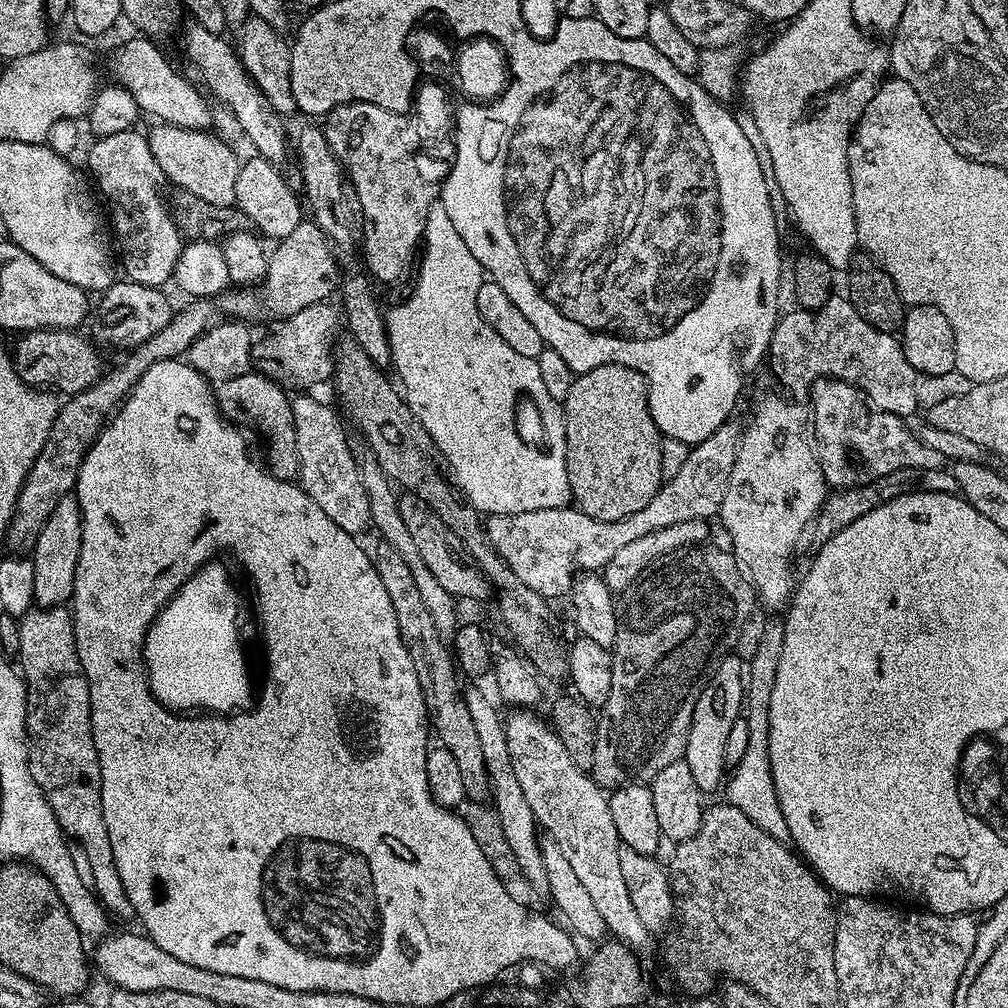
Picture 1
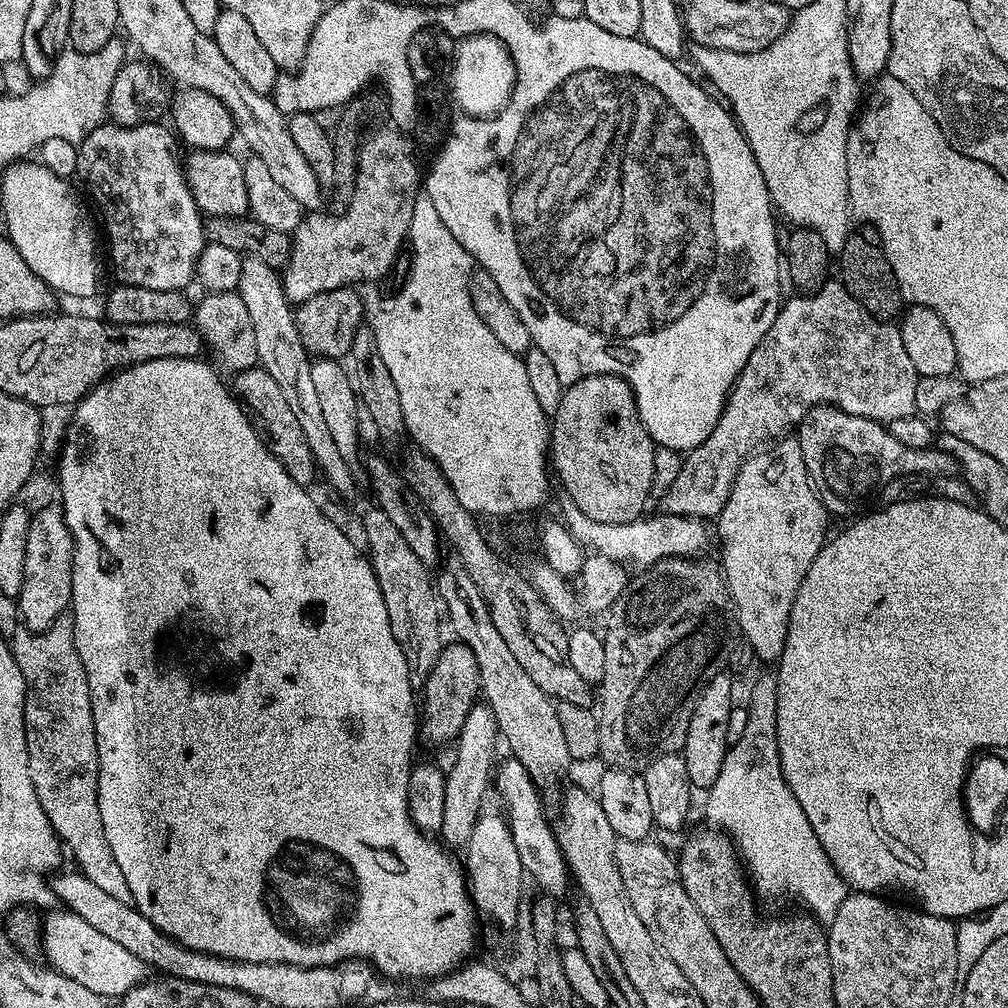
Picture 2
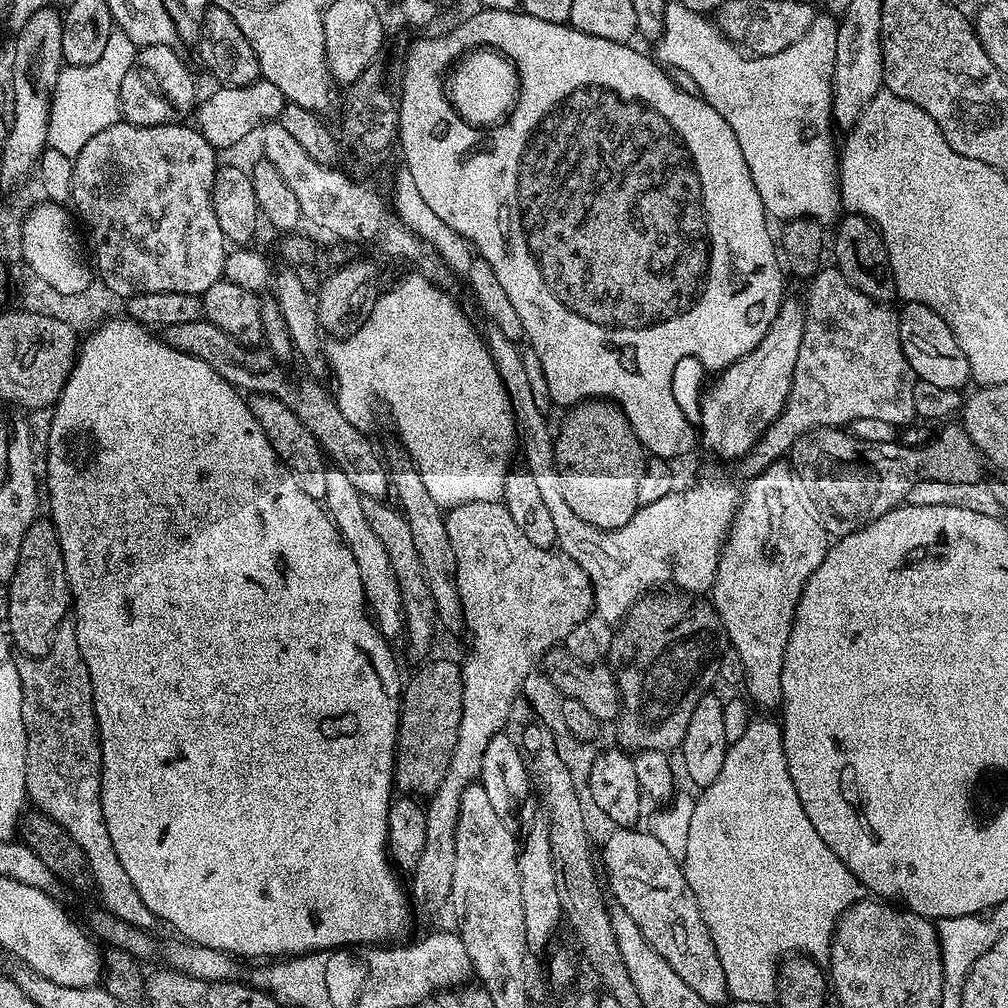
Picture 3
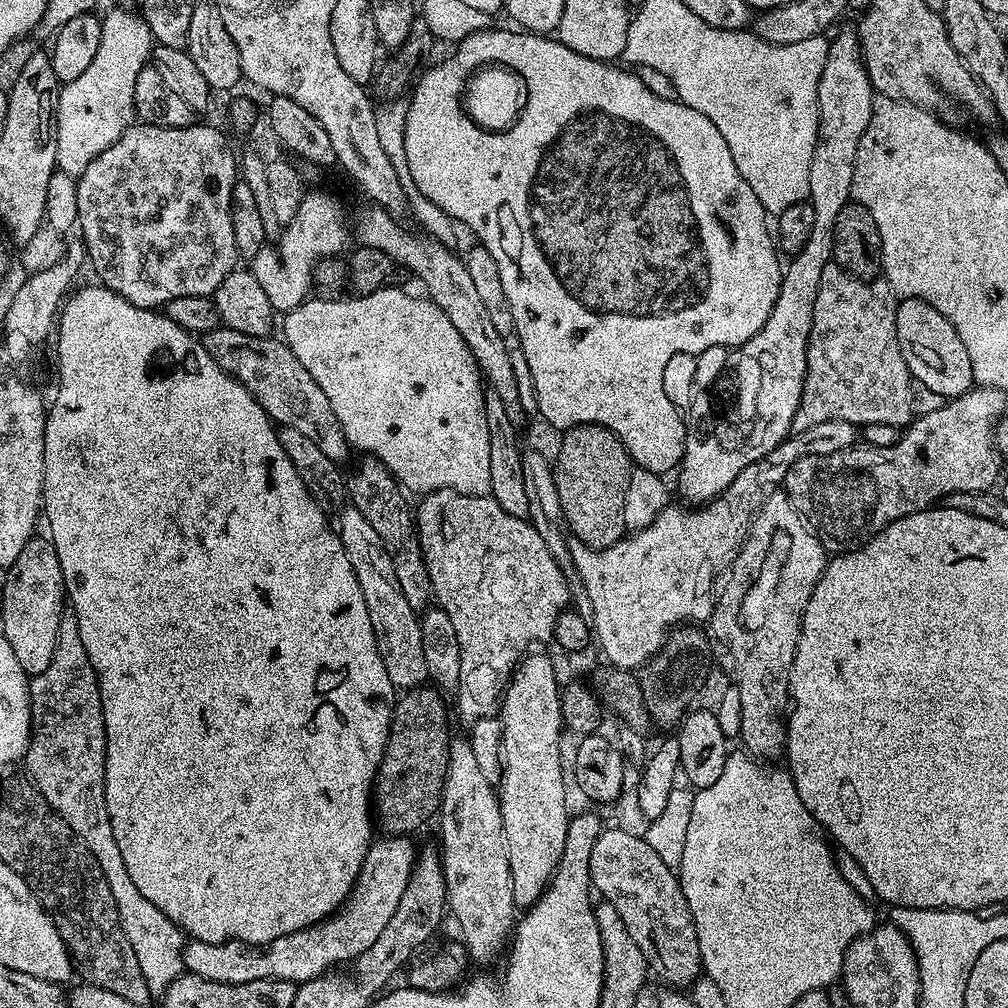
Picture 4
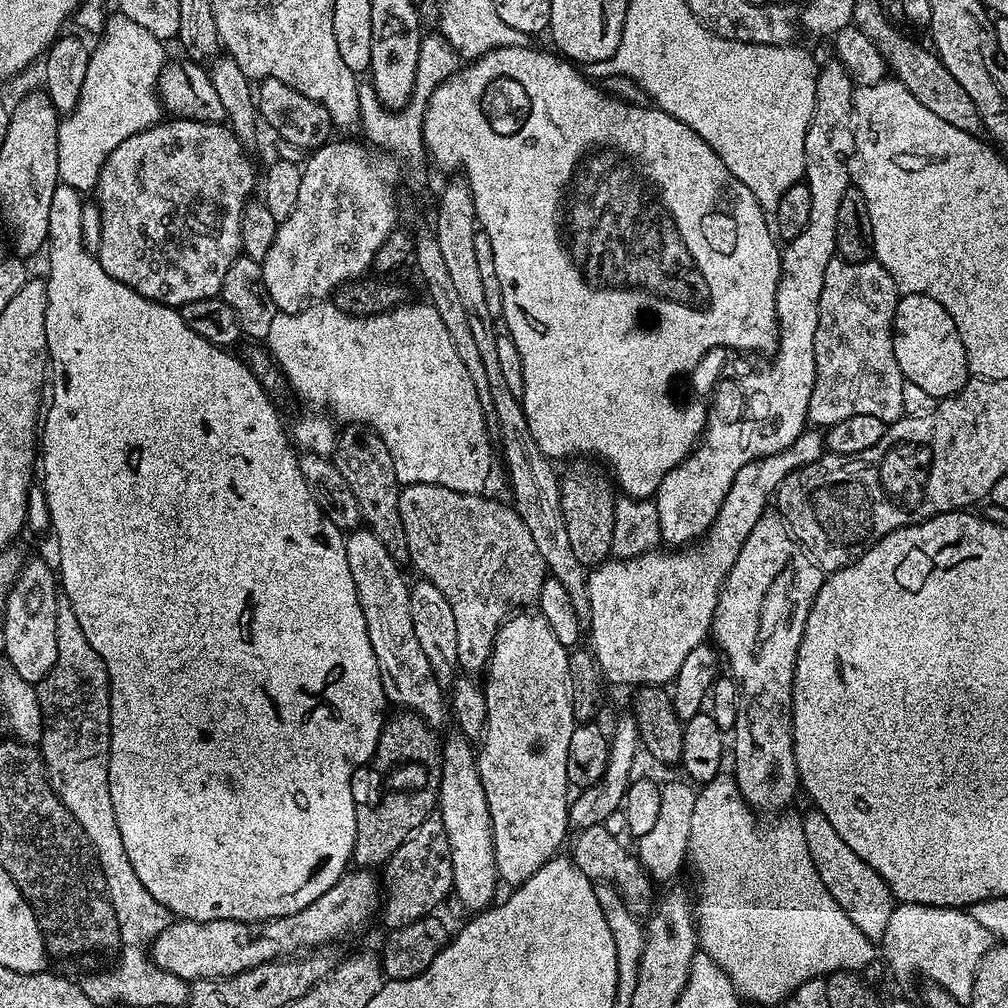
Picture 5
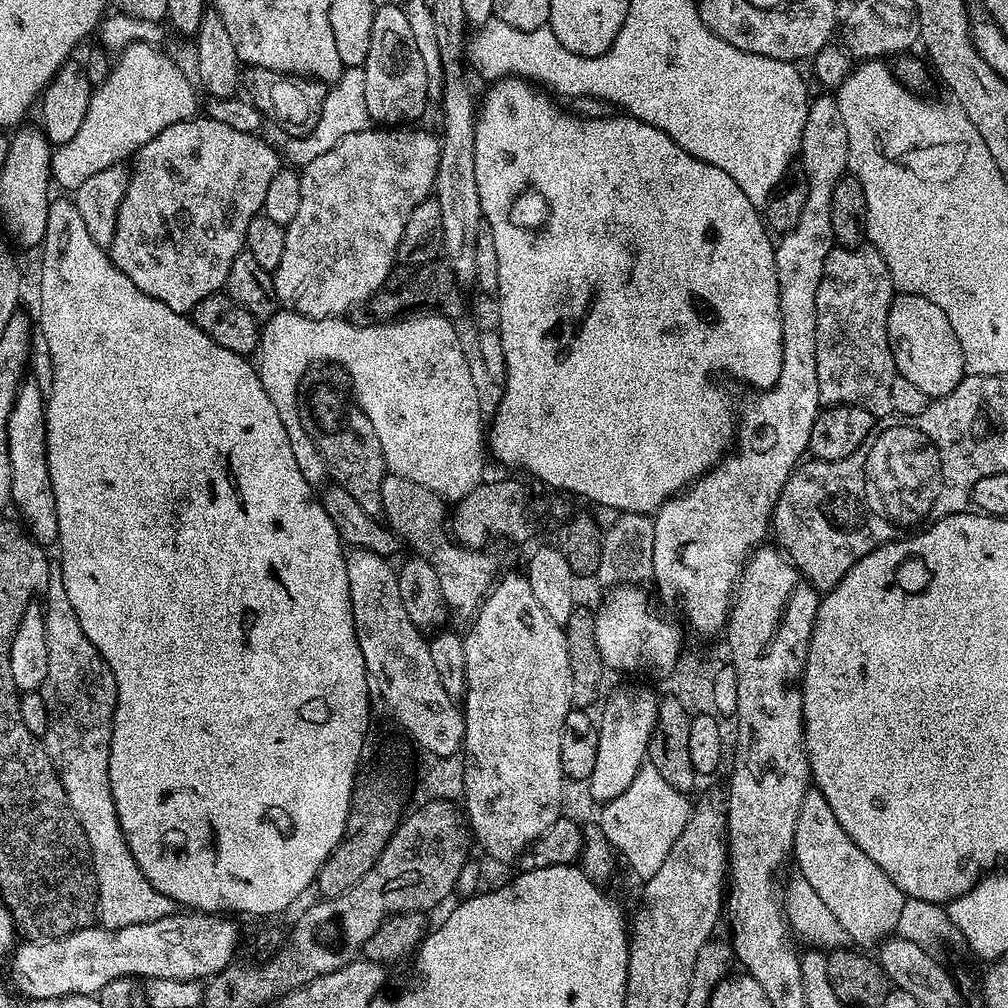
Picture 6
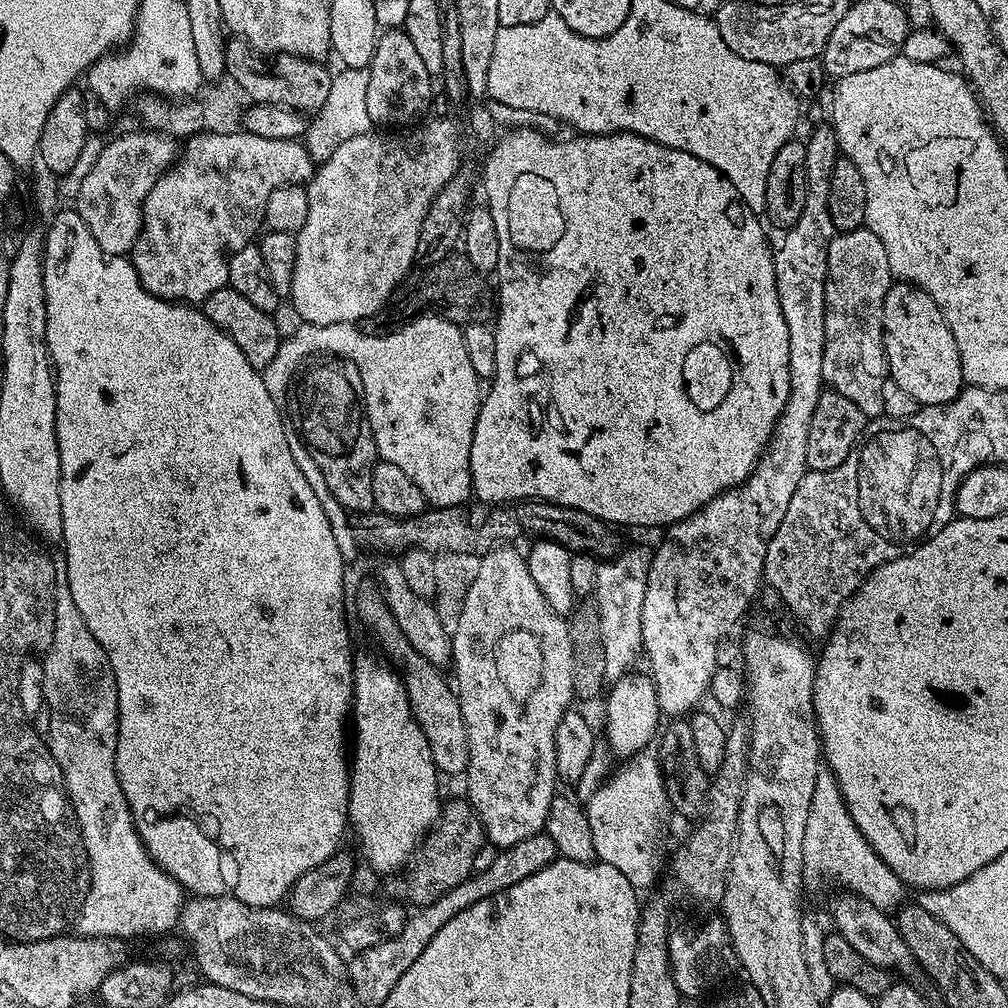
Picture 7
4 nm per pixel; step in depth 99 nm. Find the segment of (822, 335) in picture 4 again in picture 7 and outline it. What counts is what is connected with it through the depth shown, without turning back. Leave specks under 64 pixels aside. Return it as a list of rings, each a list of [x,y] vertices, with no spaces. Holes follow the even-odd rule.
[[[867,228],[836,232],[828,247],[826,270],[826,346],[822,350],[822,378],[829,389],[850,398],[864,417],[884,416],[882,386],[890,378],[884,353],[884,299],[894,277],[890,258],[878,242],[878,234]]]

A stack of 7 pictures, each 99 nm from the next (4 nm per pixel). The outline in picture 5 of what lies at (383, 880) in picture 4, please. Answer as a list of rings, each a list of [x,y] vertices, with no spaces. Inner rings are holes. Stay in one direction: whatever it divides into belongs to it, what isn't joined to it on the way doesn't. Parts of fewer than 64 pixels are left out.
[[[349,870],[345,872],[343,878],[334,886],[330,886],[330,890],[326,890],[326,894],[322,894],[322,898],[318,898],[310,906],[306,906],[306,910],[298,910],[298,914],[290,914],[282,918],[274,918],[273,920],[262,920],[247,924],[246,922],[238,922],[237,920],[215,920],[214,922],[194,922],[193,920],[177,919],[170,926],[166,926],[166,930],[162,930],[162,934],[158,934],[158,938],[154,938],[150,945],[150,958],[162,970],[166,970],[170,974],[174,974],[178,978],[187,980],[225,980],[228,976],[237,976],[246,970],[250,970],[259,964],[265,964],[271,960],[282,960],[285,958],[295,957],[297,954],[303,954],[309,950],[315,950],[325,946],[335,945],[335,940],[344,940],[347,936],[352,936],[355,932],[360,932],[372,920],[372,915],[377,915],[378,909],[382,904],[382,884],[378,879],[377,873],[372,870]]]

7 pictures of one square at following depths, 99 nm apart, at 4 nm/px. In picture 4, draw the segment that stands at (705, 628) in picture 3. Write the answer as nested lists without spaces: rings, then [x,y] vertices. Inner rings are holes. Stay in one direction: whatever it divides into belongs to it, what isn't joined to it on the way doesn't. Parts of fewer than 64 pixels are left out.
[[[681,626],[669,632],[668,640],[658,650],[658,654],[639,669],[642,698],[646,698],[646,710],[657,729],[675,729],[679,725],[693,707],[692,699],[700,683],[708,676],[709,637],[704,637],[700,630],[696,626]]]

